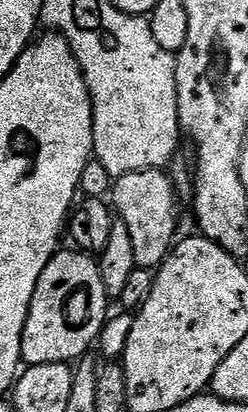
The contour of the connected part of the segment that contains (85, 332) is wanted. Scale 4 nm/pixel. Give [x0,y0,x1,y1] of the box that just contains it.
[22,250,110,365]

